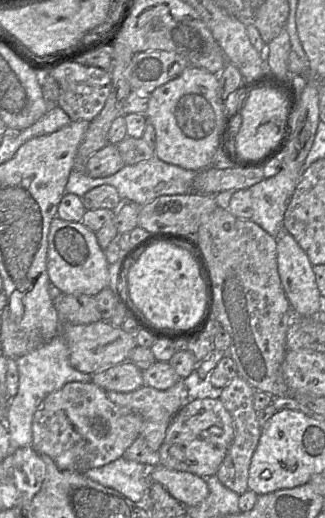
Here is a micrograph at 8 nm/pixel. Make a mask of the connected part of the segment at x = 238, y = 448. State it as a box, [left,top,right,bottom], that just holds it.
[216,375,262,495]

